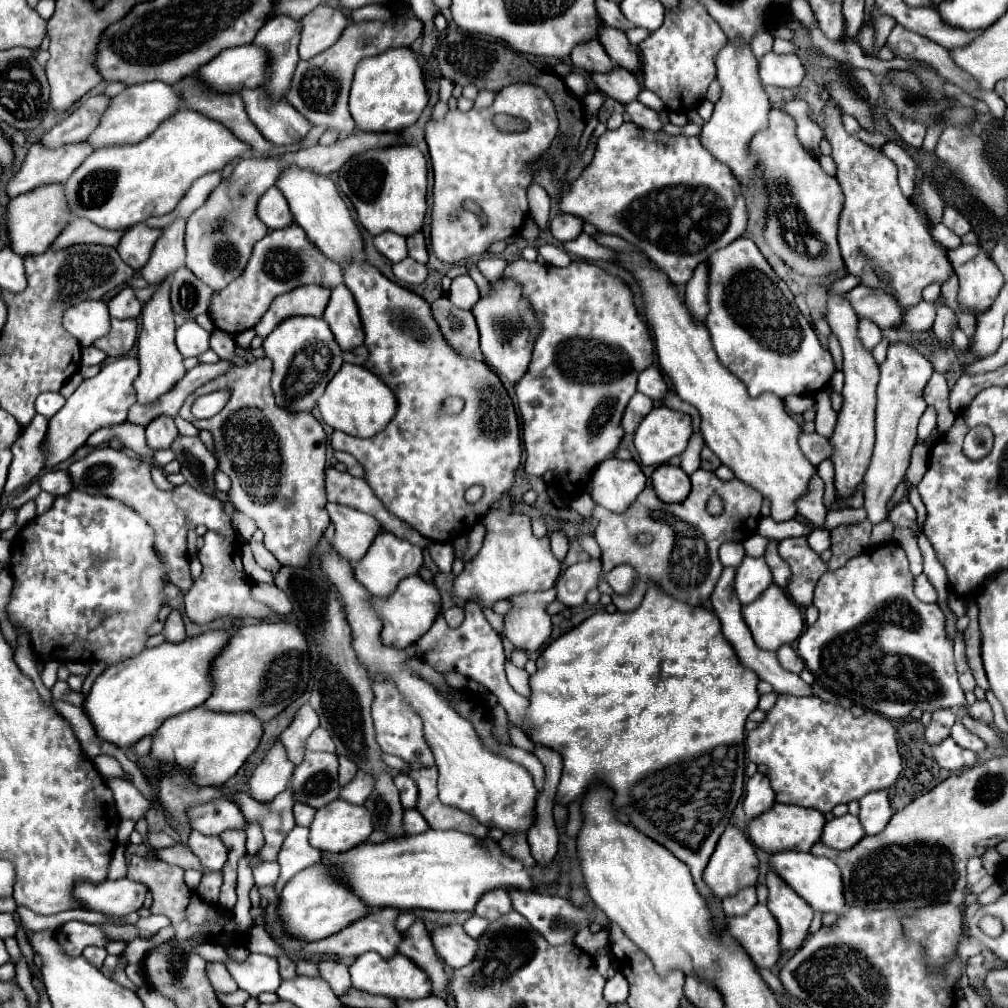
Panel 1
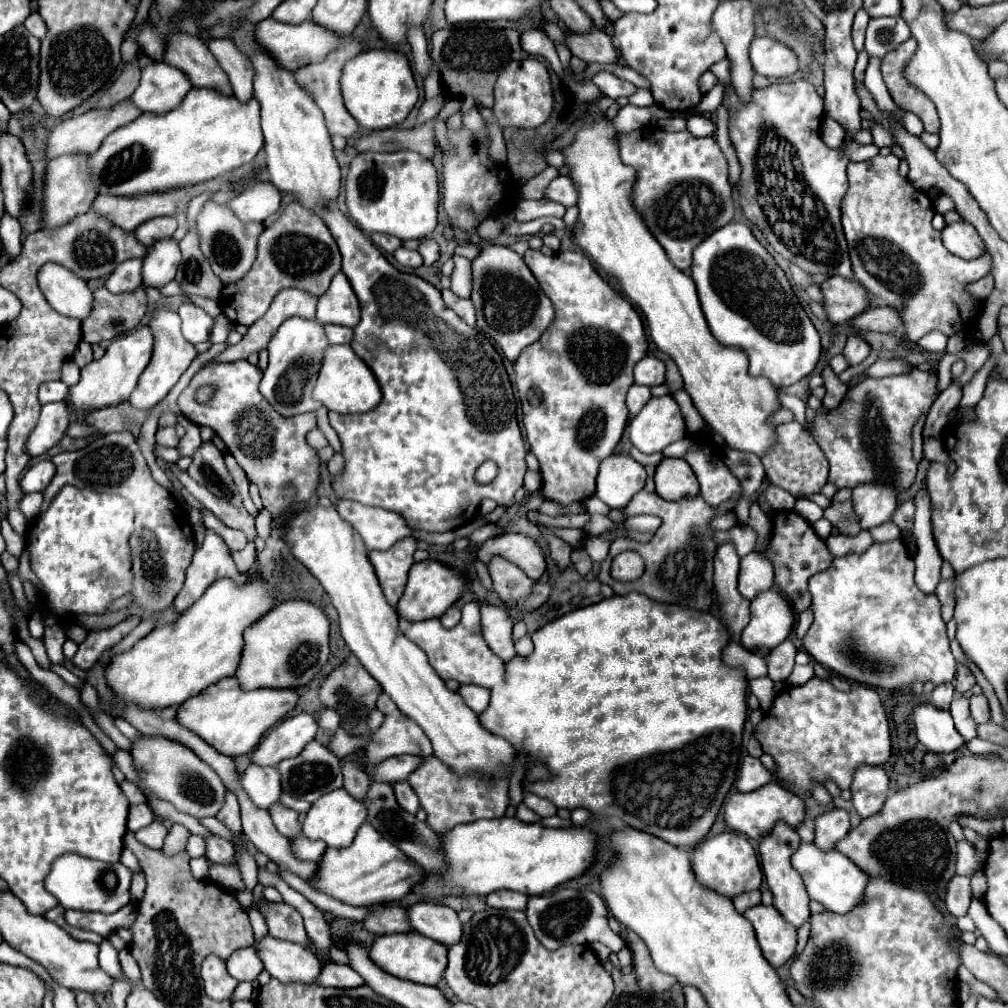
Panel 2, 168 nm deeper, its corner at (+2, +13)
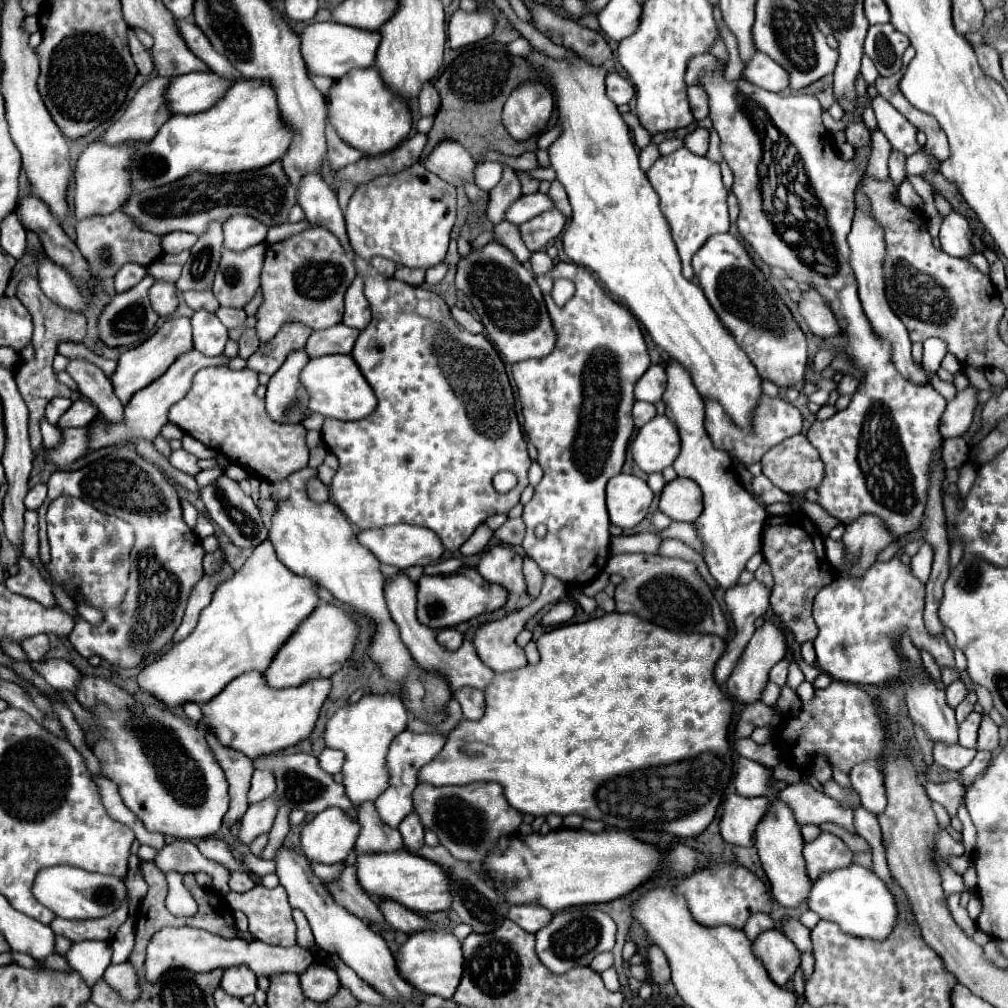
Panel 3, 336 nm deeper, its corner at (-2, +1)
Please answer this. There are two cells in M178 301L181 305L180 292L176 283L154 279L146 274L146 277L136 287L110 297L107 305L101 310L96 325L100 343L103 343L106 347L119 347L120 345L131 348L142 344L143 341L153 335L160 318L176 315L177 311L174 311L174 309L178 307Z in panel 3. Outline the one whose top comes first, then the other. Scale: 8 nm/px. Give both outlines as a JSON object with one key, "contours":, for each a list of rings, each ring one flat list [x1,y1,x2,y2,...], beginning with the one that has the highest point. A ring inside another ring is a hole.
{"contours":[[[146,274,146,277,136,287,109,298,109,302,97,317,96,332,100,343,103,343,106,347,119,347,120,345,132,348,142,344,143,341,153,335,160,319,158,313,152,308,148,294,153,284,153,277]],[[154,279,154,284,151,285,148,291,149,299,154,311,158,313,159,318,165,318,168,315,173,317,177,311,178,301,181,305,180,292,176,287,176,283,172,281,164,281,162,279]]]}

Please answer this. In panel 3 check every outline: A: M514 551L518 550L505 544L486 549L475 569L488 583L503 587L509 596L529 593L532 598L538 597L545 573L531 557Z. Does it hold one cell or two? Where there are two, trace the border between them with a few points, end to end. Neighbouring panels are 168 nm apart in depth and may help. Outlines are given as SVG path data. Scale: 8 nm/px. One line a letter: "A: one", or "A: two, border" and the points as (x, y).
A: two, border (523, 555), (522, 573), (528, 592)

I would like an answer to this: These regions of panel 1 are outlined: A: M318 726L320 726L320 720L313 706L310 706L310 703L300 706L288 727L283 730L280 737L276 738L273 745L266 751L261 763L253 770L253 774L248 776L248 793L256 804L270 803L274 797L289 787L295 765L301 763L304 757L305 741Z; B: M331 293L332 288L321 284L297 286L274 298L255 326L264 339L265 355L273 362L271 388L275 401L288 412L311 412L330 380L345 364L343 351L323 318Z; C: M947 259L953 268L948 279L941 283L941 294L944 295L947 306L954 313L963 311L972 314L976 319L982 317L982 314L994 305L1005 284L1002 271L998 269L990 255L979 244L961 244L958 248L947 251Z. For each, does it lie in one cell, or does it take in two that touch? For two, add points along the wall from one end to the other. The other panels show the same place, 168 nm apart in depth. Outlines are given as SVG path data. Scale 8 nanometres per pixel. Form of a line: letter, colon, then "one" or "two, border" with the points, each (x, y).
A: two, border (280, 737), (279, 740), (285, 747), (287, 757), (294, 765)
B: two, border (322, 317), (314, 315), (289, 315), (263, 338)
C: two, border (954, 270), (958, 281), (956, 303), (961, 310)

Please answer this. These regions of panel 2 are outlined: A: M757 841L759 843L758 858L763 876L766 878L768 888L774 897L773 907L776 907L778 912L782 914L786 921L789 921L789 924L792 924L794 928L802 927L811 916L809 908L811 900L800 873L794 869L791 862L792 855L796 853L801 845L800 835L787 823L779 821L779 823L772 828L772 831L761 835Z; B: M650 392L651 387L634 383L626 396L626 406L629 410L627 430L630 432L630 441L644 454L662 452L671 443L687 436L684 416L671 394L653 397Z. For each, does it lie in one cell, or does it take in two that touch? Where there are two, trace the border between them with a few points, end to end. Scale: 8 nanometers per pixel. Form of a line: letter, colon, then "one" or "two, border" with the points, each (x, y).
A: one
B: two, border (652, 397), (635, 415), (629, 418)

